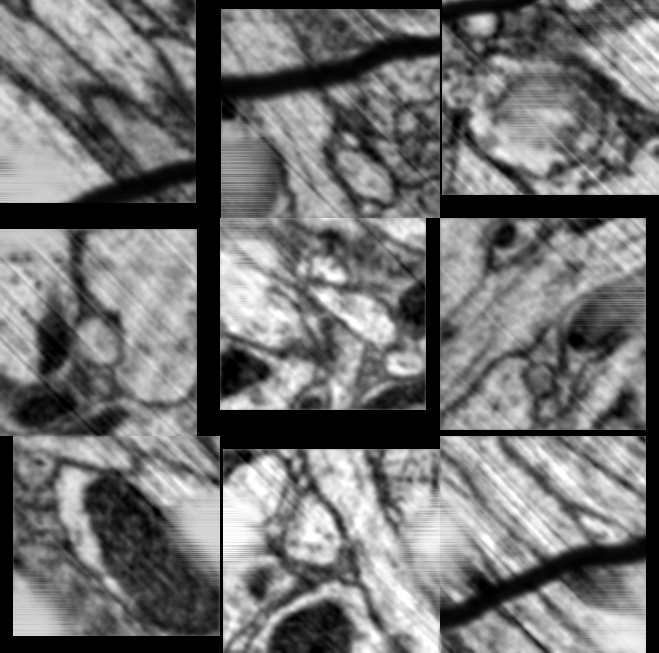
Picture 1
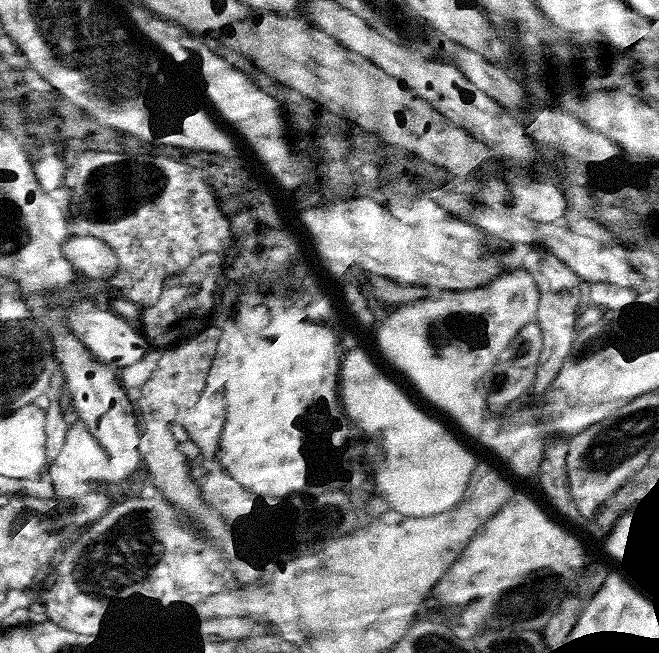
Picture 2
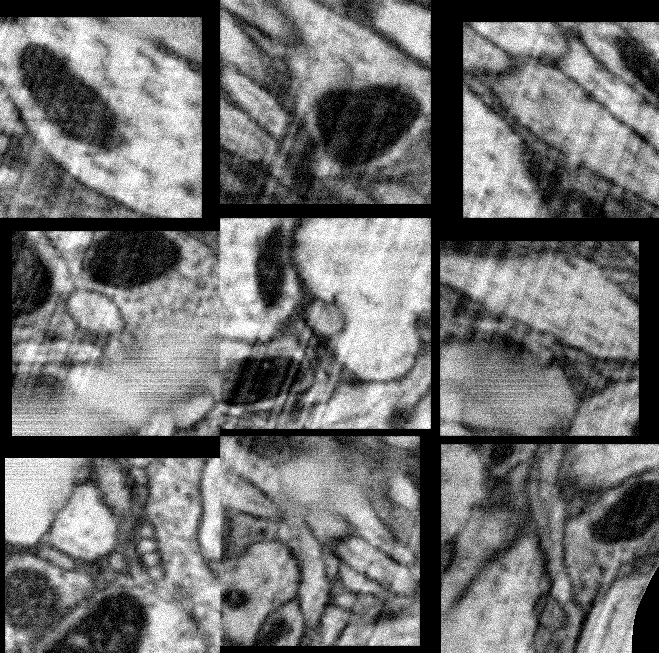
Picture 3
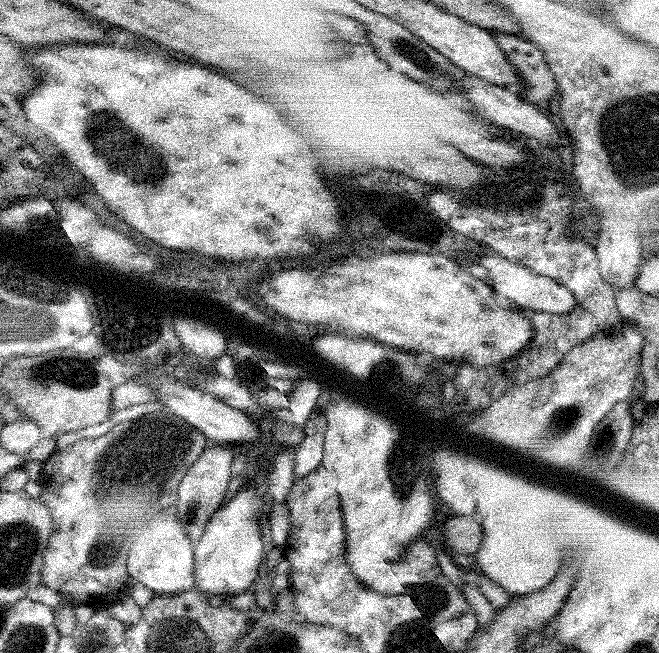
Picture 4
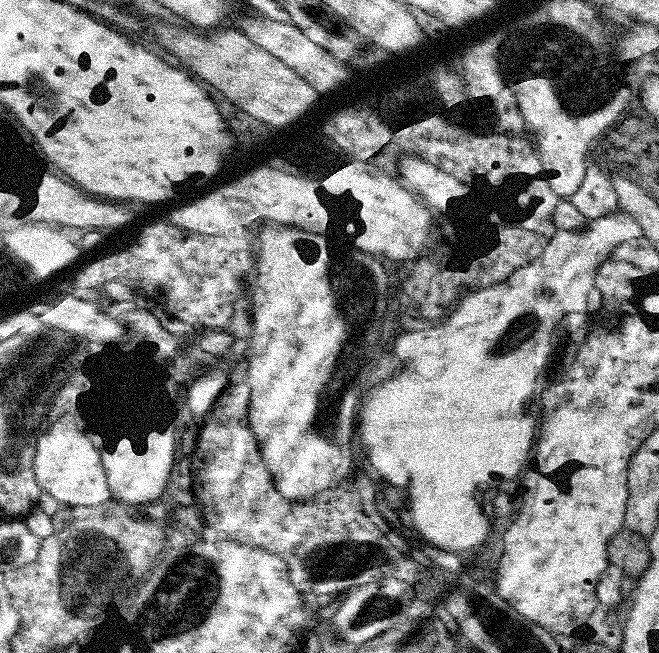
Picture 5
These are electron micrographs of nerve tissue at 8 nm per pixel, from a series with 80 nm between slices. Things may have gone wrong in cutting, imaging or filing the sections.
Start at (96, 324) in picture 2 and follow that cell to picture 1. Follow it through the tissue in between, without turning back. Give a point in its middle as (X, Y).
(363, 176)

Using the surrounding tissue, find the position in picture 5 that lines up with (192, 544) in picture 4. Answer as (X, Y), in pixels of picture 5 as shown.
(96, 455)

